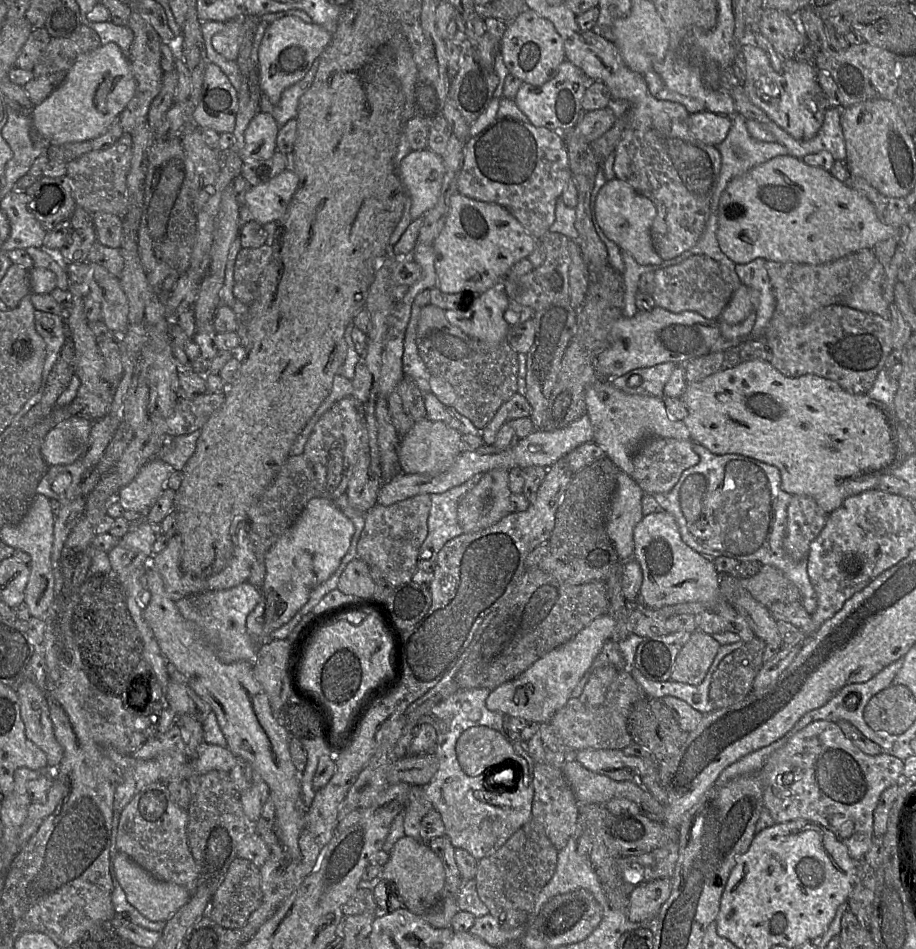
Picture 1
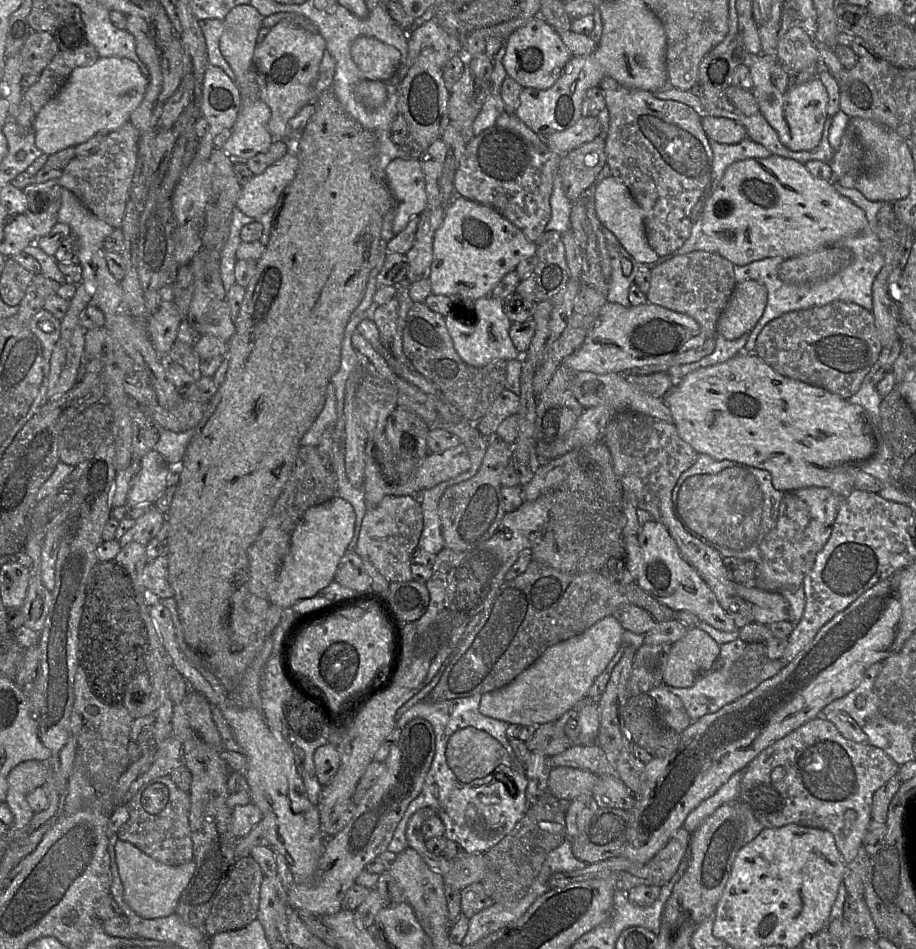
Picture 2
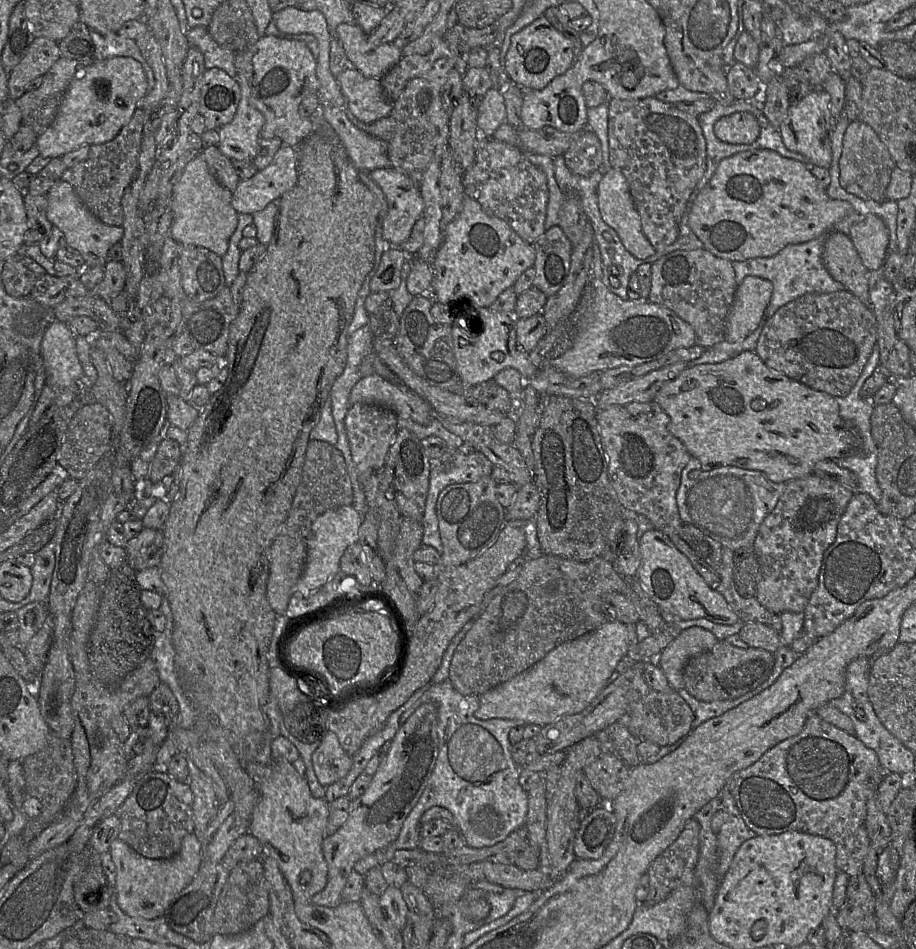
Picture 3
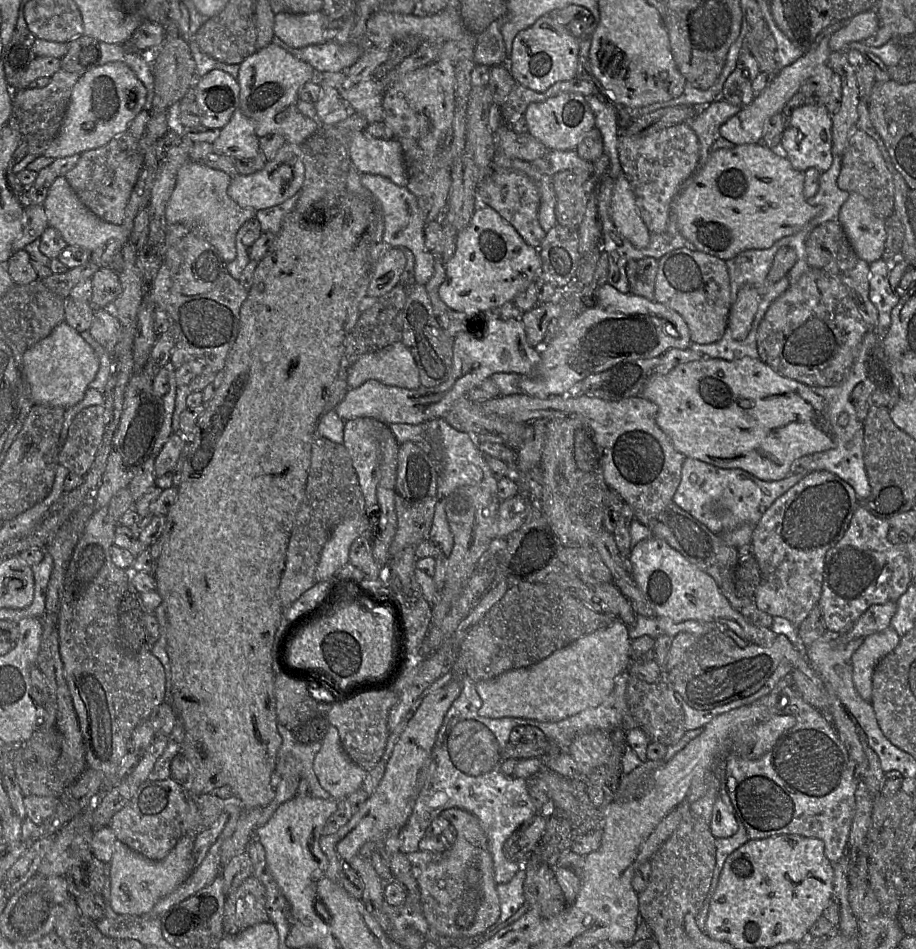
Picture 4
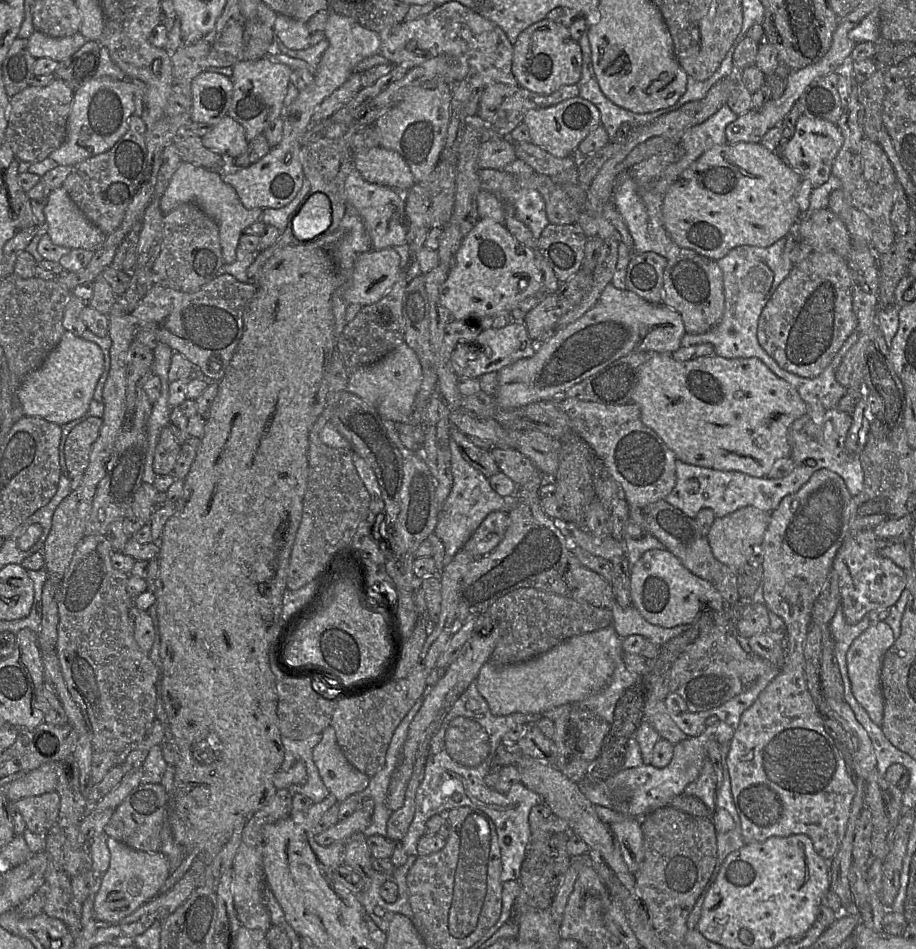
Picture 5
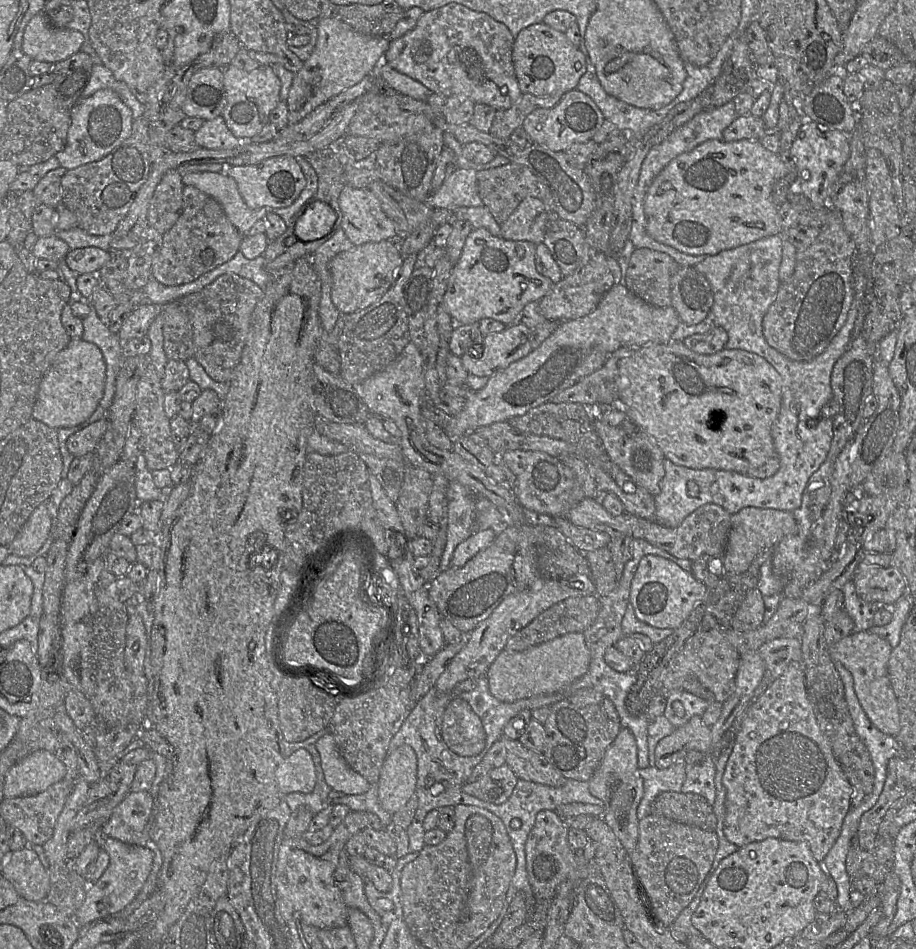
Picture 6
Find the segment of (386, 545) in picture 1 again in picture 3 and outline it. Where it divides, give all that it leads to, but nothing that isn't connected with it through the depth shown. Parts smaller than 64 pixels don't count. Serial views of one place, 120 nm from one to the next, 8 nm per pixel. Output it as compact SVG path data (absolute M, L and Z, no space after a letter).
M402 516L393 555L397 571L411 592L417 591L424 582L415 570L414 560L414 553L421 546L422 538L422 521Z

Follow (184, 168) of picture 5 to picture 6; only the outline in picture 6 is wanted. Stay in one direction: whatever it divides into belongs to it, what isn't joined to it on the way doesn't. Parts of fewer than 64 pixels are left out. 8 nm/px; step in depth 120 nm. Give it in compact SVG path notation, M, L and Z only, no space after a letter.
M185 172L184 186L194 186L214 198L223 208L229 221L242 234L246 233L270 211L261 207L252 209L244 202L235 180L225 172Z

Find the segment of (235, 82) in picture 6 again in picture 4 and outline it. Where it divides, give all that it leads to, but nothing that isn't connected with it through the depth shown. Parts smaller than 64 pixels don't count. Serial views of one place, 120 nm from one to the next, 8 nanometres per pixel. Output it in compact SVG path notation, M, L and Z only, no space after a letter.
M274 42L257 49L240 64L238 108L255 121L259 139L270 133L279 133L286 142L302 145L319 129L319 121L305 116L297 108L300 88L308 81L315 80L316 74L309 63L299 60Z

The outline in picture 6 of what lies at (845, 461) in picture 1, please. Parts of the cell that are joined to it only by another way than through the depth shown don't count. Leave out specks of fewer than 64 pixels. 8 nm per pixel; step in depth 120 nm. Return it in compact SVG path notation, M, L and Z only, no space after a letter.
M671 340L668 344L645 345L618 363L618 399L624 413L639 430L651 436L666 459L674 464L692 469L717 469L747 474L749 469L764 465L772 457L776 457L771 428L781 406L782 377L763 357L745 350L724 349L712 355L703 355L689 350L683 342Z

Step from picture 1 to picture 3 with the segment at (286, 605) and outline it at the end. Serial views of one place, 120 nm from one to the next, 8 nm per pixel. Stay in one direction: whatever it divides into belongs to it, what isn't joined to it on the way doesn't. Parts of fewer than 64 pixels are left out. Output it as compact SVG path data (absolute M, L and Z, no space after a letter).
M351 506L327 510L315 519L307 540L305 566L292 596L309 597L340 571L340 559L350 545L358 542L359 528L362 523L359 513Z

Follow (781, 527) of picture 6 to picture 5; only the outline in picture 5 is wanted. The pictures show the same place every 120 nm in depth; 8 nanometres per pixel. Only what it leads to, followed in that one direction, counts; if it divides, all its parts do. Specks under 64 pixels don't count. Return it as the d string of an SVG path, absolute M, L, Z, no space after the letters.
M753 506L742 507L724 517L715 519L707 539L714 556L722 563L737 568L748 563L747 558L754 547L760 546L771 518L771 512Z

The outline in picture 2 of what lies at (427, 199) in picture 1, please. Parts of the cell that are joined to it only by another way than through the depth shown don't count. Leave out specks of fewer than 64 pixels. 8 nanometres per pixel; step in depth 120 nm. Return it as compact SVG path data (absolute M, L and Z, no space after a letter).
M397 157L385 169L386 182L396 201L397 214L394 218L392 230L395 235L402 232L409 221L420 215L427 205L427 194L421 160Z

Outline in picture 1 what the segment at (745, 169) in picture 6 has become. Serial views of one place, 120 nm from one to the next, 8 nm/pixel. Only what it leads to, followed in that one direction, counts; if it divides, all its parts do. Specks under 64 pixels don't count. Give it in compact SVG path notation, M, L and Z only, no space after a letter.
M789 155L774 157L733 179L720 196L717 222L719 247L735 265L748 264L755 259L822 265L863 249L873 249L881 241L898 237L898 229L880 222L865 196L846 187L828 171L808 166Z

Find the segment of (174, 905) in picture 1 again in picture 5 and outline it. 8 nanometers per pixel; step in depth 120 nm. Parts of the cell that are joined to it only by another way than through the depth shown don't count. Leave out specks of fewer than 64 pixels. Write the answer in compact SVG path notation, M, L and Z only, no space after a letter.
M112 837L107 838L107 846L110 851L110 865L95 894L93 915L96 921L112 922L130 915L156 897L171 873L169 860L160 851L135 850Z

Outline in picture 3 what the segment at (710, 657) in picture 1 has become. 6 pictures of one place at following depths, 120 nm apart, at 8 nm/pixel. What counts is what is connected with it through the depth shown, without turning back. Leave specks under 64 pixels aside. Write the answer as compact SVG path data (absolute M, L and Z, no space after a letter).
M701 627L682 630L677 638L665 648L657 663L675 690L685 689L683 671L690 658L708 651L718 643L717 637Z

